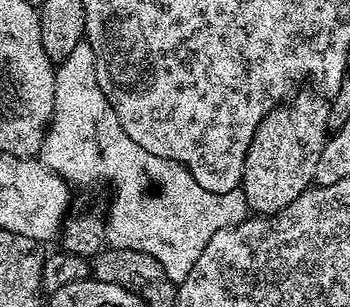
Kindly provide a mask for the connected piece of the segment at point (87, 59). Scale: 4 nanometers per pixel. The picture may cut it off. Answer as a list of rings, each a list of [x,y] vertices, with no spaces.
[[[87,40],[80,42],[78,48],[74,48],[74,52],[70,52],[70,56],[66,56],[66,60],[56,66],[52,123],[44,133],[39,157],[49,170],[72,184],[77,182],[80,186],[88,186],[99,178],[112,178],[112,203],[106,209],[107,245],[112,248],[130,248],[154,256],[170,280],[177,284],[190,276],[190,268],[194,268],[198,256],[202,256],[202,248],[210,244],[210,236],[214,236],[214,232],[229,230],[250,214],[243,190],[221,194],[206,192],[206,188],[202,188],[202,184],[190,176],[182,163],[154,156],[154,152],[146,152],[142,144],[134,144],[134,140],[126,136],[114,108],[110,108],[108,98],[96,80],[94,48],[90,48]]]

